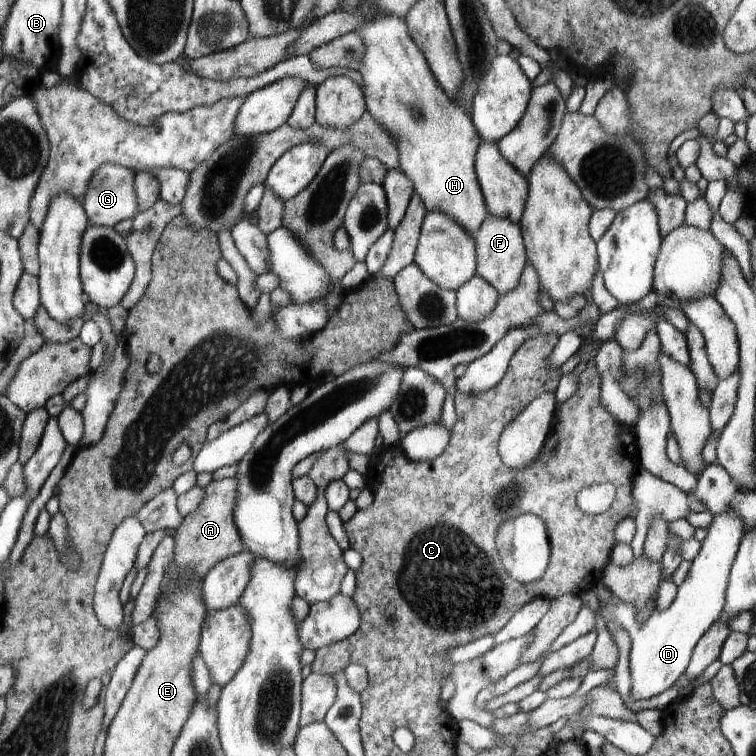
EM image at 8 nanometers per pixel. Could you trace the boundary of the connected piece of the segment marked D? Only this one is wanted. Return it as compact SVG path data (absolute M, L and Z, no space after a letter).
M736 512L716 514L707 530L708 536L701 541L702 546L692 560L688 576L678 587L674 602L666 610L654 610L644 623L635 619L634 606L616 598L602 581L592 589L591 594L597 596L602 618L616 618L616 622L631 638L631 685L627 694L633 700L648 700L672 687L687 669L700 637L720 618L726 604L729 574L743 536L742 530L744 524Z

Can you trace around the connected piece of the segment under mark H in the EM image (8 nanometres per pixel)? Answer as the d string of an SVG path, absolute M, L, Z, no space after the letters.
M374 14L368 24L364 22L355 32L362 36L362 42L366 46L358 72L364 80L363 95L367 111L380 126L388 130L388 134L396 142L402 172L424 202L427 212L444 212L448 218L452 218L452 222L458 222L472 238L476 238L489 212L475 170L476 153L482 139L478 136L471 116L463 109L456 108L444 94L420 48L410 38L405 20L398 18L396 14Z

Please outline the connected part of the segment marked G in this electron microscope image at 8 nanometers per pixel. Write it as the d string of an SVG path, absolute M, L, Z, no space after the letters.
M104 164L96 170L94 176L88 182L86 194L84 194L84 204L89 222L99 227L114 227L115 224L126 220L133 219L138 213L138 202L134 194L134 176L135 171L124 168L118 164Z

